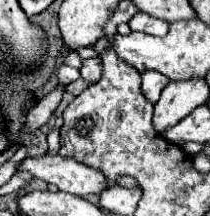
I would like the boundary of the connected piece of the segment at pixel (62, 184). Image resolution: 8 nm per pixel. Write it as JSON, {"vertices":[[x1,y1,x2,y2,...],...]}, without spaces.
{"vertices":[[43,153,37,157,27,157,17,165,17,171,27,171,33,177,57,185,61,191,85,197,85,195,99,195,107,183,105,177,87,167,81,165,75,159]]}

